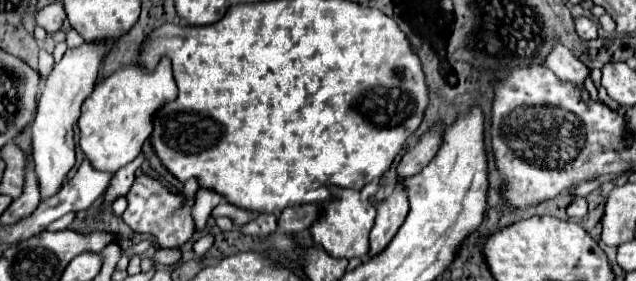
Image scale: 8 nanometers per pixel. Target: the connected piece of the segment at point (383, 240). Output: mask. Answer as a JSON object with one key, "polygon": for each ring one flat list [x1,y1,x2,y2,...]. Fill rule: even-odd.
{"polygon":[[396,186,396,190,378,206,378,216,376,216,376,222,370,232,368,256,380,254,390,244,390,240,394,238,394,234,402,226,408,210,410,208,408,208,406,192,402,190,402,186]]}

